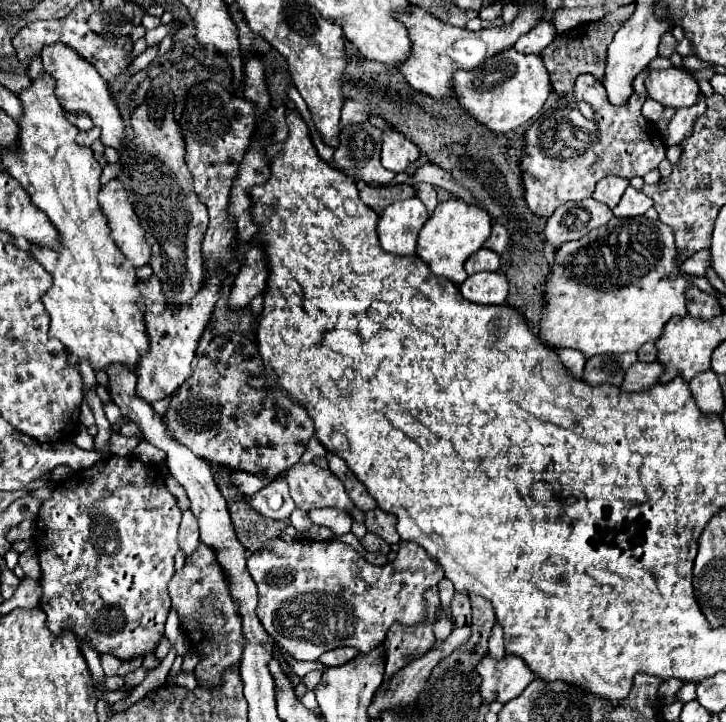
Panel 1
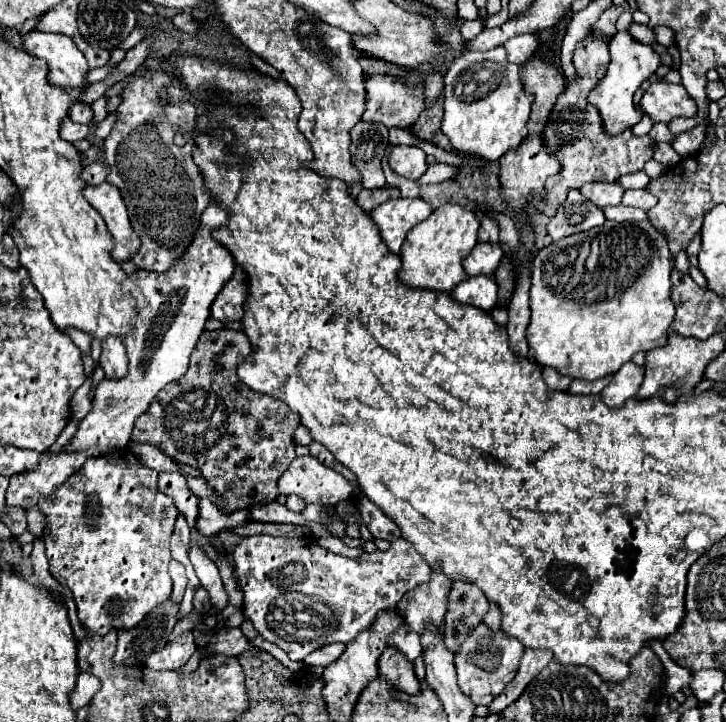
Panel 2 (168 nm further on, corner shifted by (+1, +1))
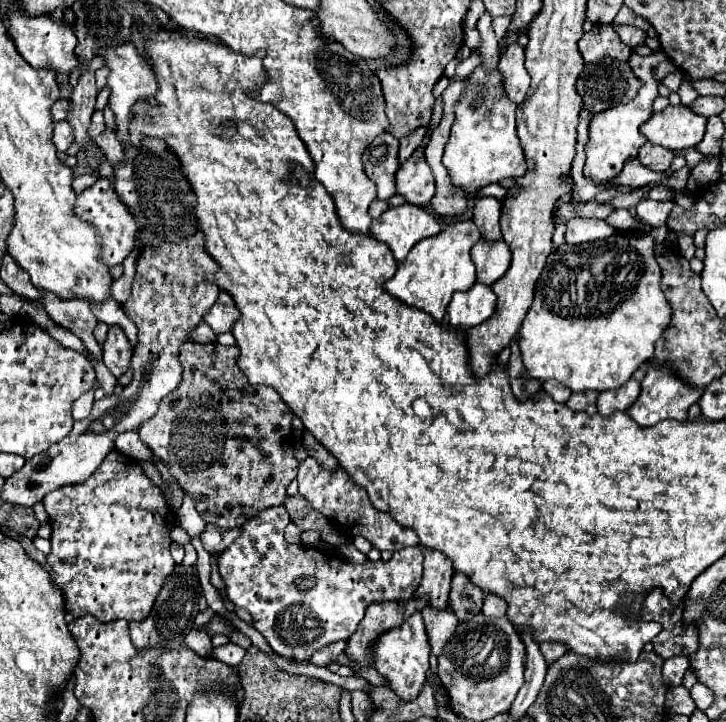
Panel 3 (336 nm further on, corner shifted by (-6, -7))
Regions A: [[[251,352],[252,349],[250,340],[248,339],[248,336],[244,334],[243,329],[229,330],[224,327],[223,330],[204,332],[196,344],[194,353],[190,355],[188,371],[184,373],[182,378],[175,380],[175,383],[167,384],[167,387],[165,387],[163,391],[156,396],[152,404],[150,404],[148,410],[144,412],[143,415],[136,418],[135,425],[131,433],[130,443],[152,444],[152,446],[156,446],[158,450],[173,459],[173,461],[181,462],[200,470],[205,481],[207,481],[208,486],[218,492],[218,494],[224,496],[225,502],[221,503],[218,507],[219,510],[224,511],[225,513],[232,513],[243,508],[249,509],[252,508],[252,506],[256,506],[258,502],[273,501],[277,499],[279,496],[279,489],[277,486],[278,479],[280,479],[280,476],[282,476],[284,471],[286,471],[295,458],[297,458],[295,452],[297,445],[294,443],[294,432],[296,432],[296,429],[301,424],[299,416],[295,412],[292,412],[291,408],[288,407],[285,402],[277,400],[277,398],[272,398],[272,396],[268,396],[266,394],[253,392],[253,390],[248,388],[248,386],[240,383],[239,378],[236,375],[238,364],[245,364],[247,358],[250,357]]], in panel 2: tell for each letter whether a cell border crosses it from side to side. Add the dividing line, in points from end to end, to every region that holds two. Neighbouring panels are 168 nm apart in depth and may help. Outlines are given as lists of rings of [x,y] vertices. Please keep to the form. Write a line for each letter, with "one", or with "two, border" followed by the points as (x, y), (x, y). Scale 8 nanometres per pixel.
A: one

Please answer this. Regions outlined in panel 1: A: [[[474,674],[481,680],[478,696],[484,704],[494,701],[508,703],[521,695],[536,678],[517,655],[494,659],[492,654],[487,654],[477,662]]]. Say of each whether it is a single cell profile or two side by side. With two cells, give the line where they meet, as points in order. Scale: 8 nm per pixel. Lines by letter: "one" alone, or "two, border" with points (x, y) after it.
A: one

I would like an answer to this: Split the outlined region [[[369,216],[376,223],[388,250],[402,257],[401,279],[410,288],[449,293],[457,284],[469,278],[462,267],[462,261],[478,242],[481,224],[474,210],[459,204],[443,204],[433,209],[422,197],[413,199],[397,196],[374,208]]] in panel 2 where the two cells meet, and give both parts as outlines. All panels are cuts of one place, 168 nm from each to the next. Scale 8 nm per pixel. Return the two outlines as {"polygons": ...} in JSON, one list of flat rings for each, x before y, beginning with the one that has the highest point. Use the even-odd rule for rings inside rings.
{"polygons":[[[397,196,380,204,369,215,390,252,399,254,408,231,432,215,433,208,421,198]],[[443,204,432,215,408,231,399,255,402,257,401,279,410,288,449,293,468,279,462,267,464,257,478,242,480,222,474,210,459,204]]]}

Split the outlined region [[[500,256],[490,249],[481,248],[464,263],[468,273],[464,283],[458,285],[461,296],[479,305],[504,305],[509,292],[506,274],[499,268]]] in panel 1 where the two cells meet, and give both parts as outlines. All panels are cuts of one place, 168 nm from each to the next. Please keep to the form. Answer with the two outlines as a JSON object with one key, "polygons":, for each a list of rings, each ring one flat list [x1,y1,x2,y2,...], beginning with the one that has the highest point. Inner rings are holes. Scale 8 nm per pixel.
{"polygons":[[[481,248,473,255,469,256,464,263,465,272,468,276,479,272,500,271,500,256,490,249]],[[501,271,479,272,468,276,458,285,461,296,479,305,504,305,509,292,509,282]]]}

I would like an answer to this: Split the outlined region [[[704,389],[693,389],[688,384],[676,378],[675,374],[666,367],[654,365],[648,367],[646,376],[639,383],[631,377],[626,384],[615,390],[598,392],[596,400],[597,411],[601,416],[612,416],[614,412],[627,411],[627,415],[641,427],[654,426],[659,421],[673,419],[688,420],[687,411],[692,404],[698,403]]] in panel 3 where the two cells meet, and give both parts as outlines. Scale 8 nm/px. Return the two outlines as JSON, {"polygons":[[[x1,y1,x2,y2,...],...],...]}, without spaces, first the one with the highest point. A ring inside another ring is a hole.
{"polygons":[[[654,365,648,367,646,376,641,382,639,397,627,410,627,415,641,427,654,426,659,421,673,419,688,420,687,411,692,404,698,403,704,389,693,389,688,384,676,378,675,374,666,367]],[[631,377,626,384,615,390,598,392,597,411,601,416,612,416,614,412,625,412,639,397,641,383]]]}

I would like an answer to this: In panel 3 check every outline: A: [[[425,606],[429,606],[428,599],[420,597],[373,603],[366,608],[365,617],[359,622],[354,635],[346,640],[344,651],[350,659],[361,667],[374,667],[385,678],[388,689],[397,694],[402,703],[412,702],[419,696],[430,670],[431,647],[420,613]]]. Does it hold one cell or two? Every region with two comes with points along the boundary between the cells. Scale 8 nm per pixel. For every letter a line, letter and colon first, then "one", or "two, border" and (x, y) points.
A: two, border (419, 612), (416, 611), (399, 625), (383, 631), (372, 642), (370, 650), (372, 666)

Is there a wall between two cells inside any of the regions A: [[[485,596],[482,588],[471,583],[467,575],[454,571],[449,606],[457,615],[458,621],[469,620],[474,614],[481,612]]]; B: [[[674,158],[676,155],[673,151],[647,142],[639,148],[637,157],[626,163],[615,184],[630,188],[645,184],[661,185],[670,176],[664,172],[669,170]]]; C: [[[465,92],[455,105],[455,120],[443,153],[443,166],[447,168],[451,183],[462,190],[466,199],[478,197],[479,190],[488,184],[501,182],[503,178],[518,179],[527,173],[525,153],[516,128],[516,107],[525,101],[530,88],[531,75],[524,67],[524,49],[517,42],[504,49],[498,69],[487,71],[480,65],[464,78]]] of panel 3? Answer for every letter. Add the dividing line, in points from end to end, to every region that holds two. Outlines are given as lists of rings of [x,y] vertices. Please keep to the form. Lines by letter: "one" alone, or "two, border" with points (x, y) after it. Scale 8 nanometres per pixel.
A: one
B: two, border (637, 157), (642, 165), (653, 171), (663, 173)
C: two, border (498, 69), (501, 76), (502, 90), (516, 106)

